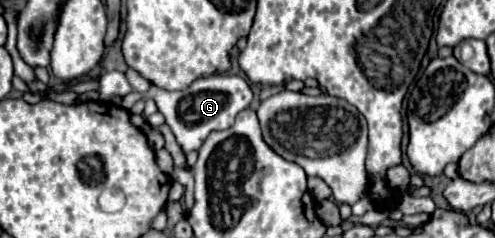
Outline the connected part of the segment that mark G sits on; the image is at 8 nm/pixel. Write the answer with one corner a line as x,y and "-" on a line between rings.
212,74
212,76
204,76
198,78
196,82
192,82
192,86
188,86
186,90
160,90
158,86
150,86
150,90
138,95
132,99
132,92
122,99
122,107
131,110
132,105
138,100
154,98
158,110
164,114
166,124
170,126
170,130
174,132
178,144
182,146
182,150
188,154
190,150
198,150
202,146
202,142
208,138
208,134
212,130
226,130
232,126
234,118
238,112
242,112
244,108
250,106
252,102
252,90
248,86
248,82
236,74

